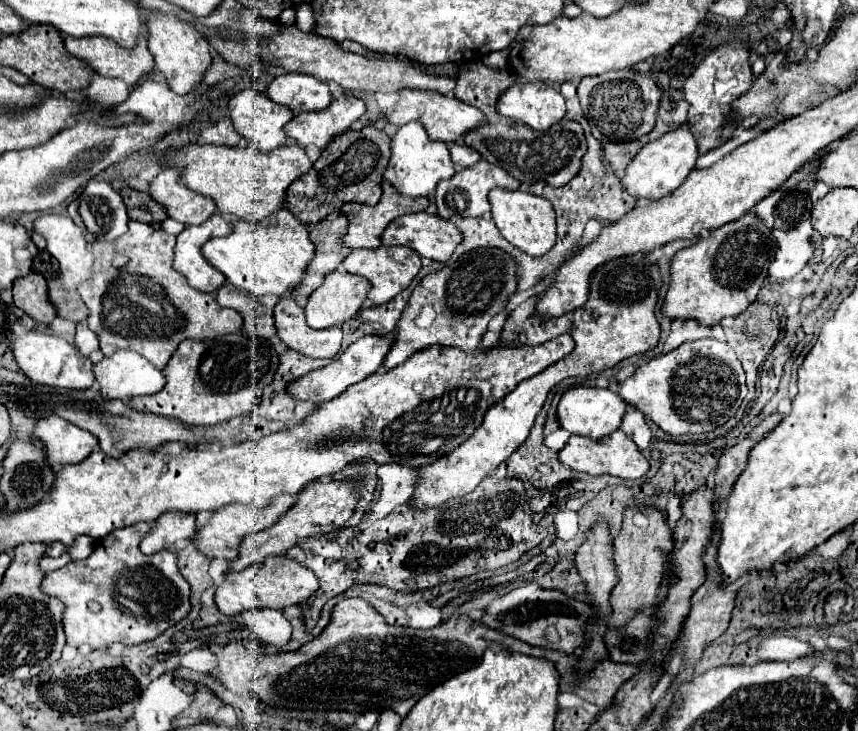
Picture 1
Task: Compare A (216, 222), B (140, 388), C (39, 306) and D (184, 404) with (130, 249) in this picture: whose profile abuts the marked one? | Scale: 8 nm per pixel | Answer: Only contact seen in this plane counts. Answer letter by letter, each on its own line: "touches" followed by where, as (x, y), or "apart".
A: touches (184, 275)
B: touches (139, 354)
C: apart
D: touches (198, 340)

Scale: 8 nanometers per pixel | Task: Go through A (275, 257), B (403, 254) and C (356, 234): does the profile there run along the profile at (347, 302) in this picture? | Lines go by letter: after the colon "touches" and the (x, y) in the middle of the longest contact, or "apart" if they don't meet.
A: apart
B: touches (358, 275)
C: apart

